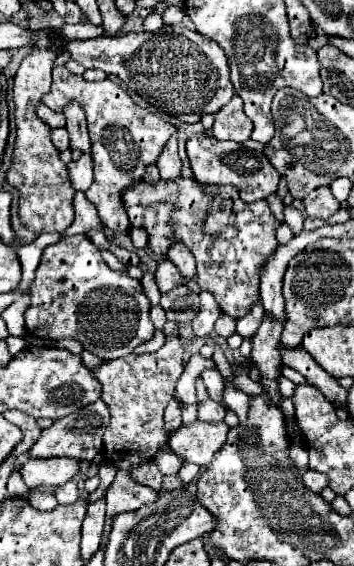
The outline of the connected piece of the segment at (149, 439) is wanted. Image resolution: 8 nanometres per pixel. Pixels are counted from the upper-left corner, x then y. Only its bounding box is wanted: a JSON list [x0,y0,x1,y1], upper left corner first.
[93,322,184,516]

